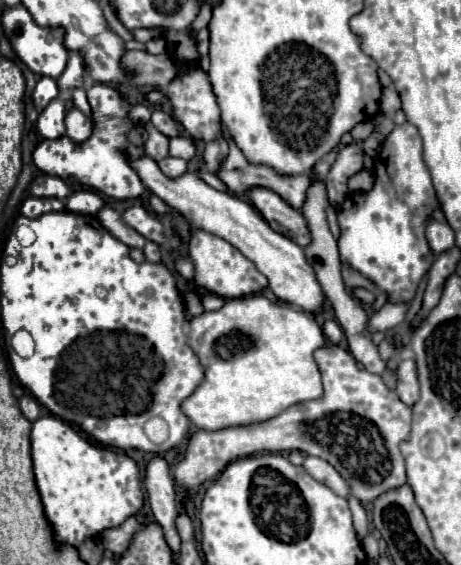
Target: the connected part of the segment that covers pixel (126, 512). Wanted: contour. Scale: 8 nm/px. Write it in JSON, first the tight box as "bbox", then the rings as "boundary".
{"bbox":[30,415,144,547],"boundary":[[[54,415],[32,423],[30,441],[36,485],[58,543],[78,547],[84,539],[98,537],[104,529],[118,527],[126,517],[140,513],[144,499],[138,465],[128,455],[90,443]]]}

